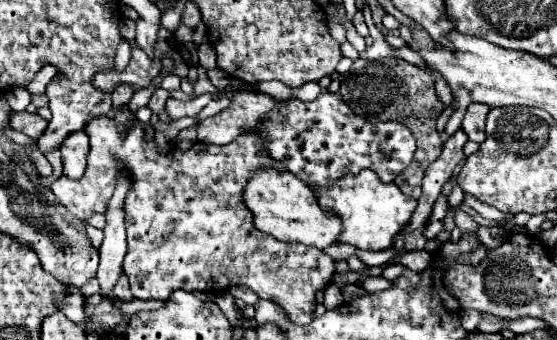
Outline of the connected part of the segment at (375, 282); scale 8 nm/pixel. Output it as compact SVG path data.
M368 277L368 279L362 283L362 287L364 287L366 291L374 293L374 291L384 291L384 289L390 289L390 287L392 287L392 283L390 283L388 279L384 279L384 277Z

